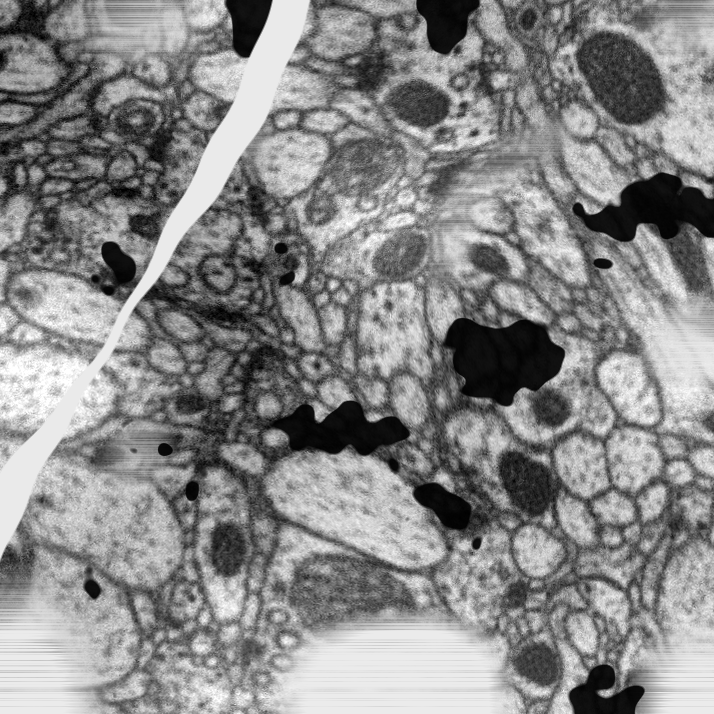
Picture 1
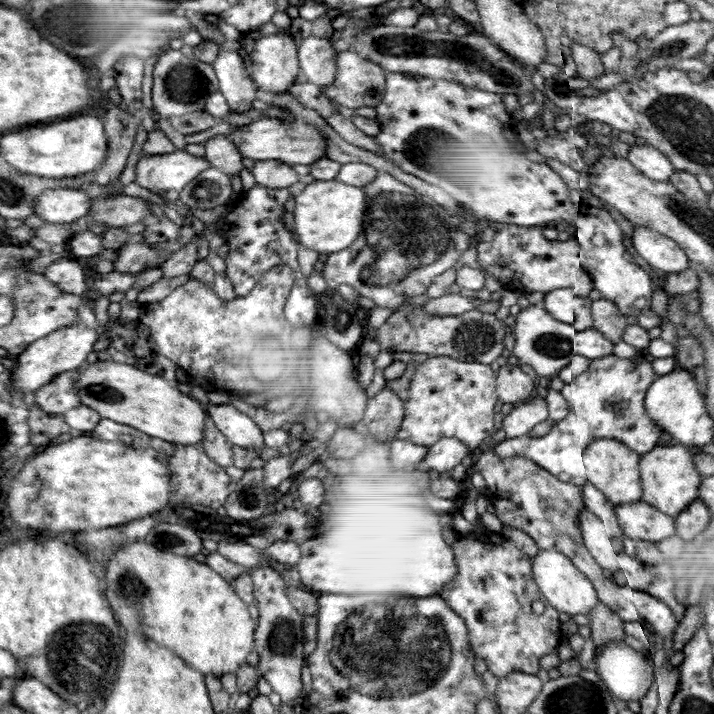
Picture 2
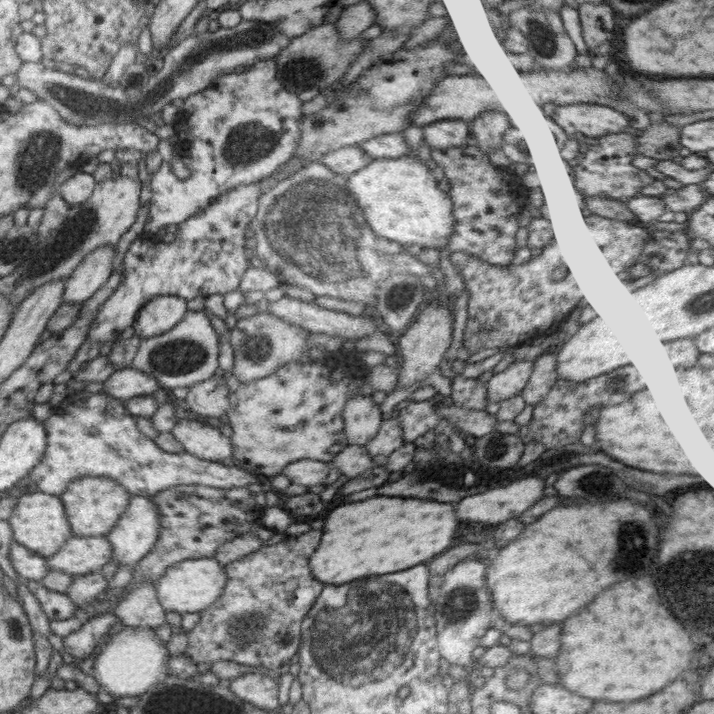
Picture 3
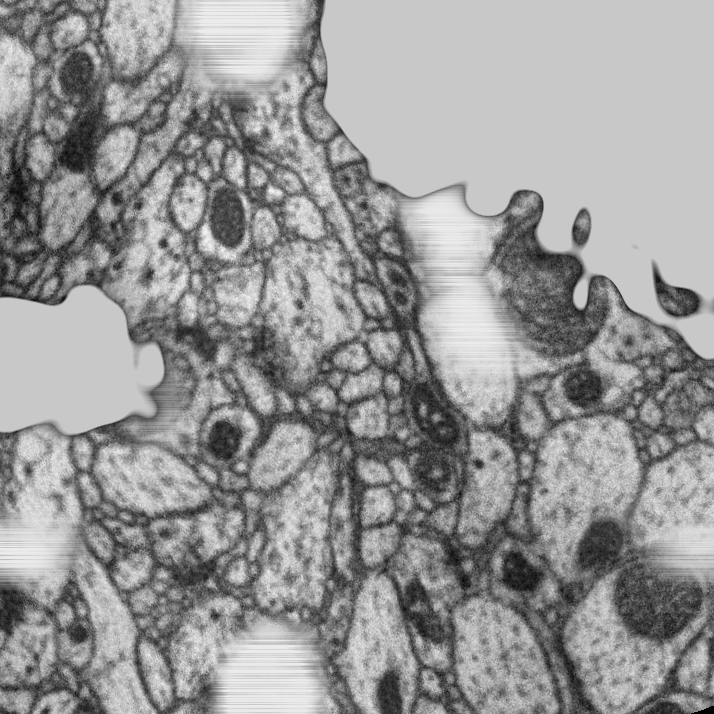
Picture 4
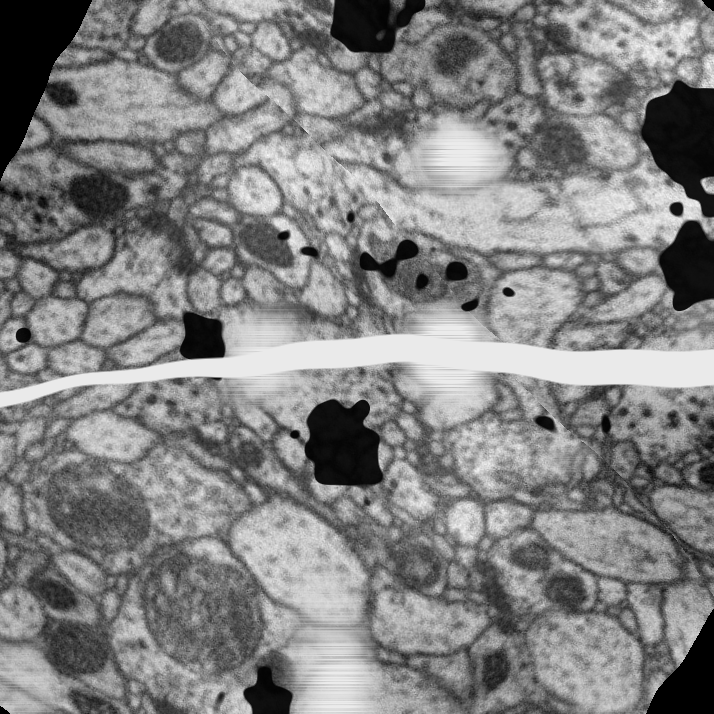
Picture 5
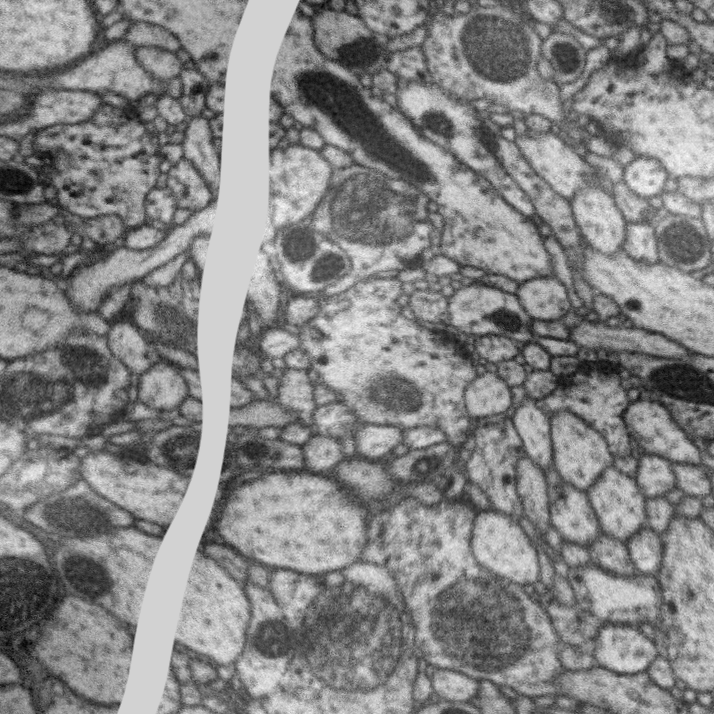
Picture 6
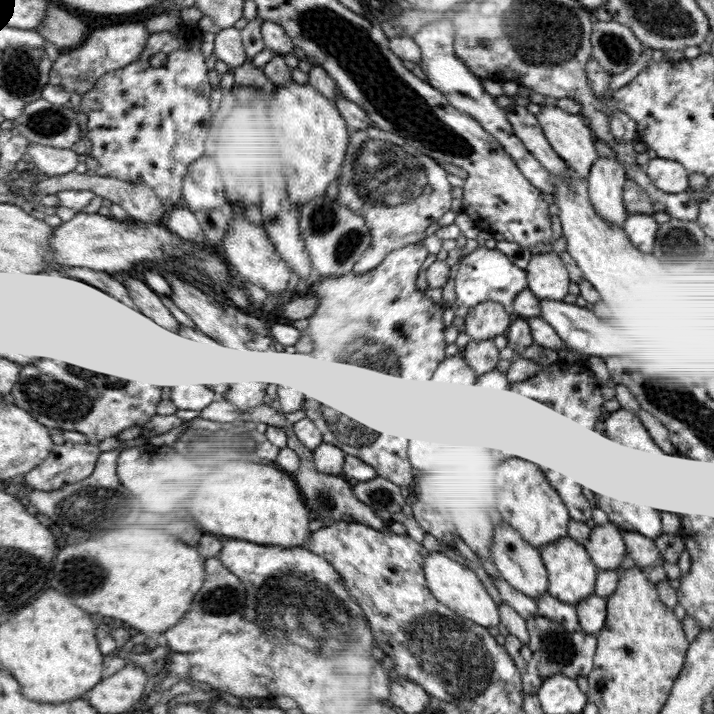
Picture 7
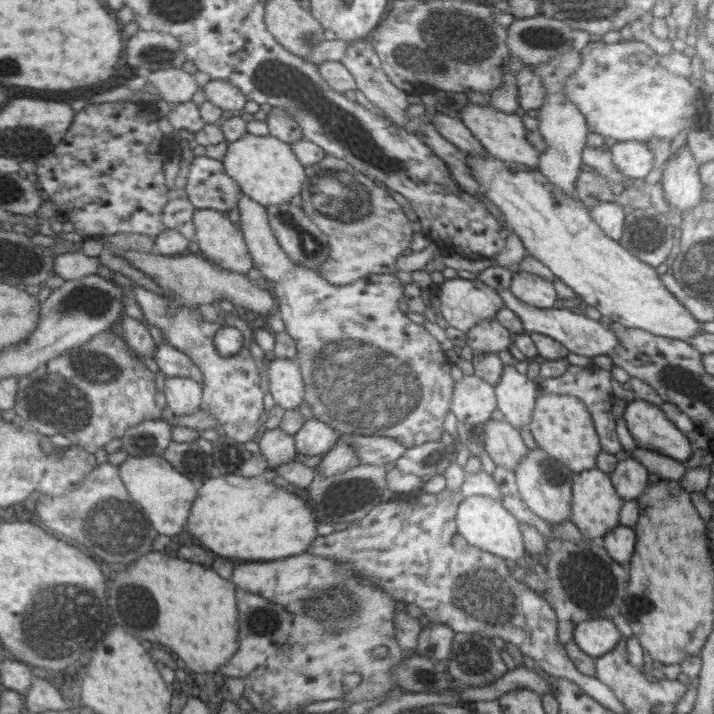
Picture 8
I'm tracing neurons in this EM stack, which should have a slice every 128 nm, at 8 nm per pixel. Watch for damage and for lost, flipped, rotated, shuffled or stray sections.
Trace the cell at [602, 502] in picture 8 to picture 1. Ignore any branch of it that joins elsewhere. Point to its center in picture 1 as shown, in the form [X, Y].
[633, 459]

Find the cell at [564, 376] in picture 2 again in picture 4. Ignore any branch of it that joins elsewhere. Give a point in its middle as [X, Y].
[234, 170]

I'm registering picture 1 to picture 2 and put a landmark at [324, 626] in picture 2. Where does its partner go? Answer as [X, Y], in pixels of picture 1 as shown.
[274, 557]

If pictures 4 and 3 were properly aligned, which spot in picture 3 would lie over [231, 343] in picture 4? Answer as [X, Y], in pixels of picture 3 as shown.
[312, 318]

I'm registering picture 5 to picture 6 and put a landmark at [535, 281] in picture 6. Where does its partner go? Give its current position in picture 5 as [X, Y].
[273, 179]

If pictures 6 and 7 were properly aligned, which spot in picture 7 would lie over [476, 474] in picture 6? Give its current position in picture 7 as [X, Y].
[425, 522]

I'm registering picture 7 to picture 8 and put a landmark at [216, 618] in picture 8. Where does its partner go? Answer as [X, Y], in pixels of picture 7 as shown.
[179, 592]

